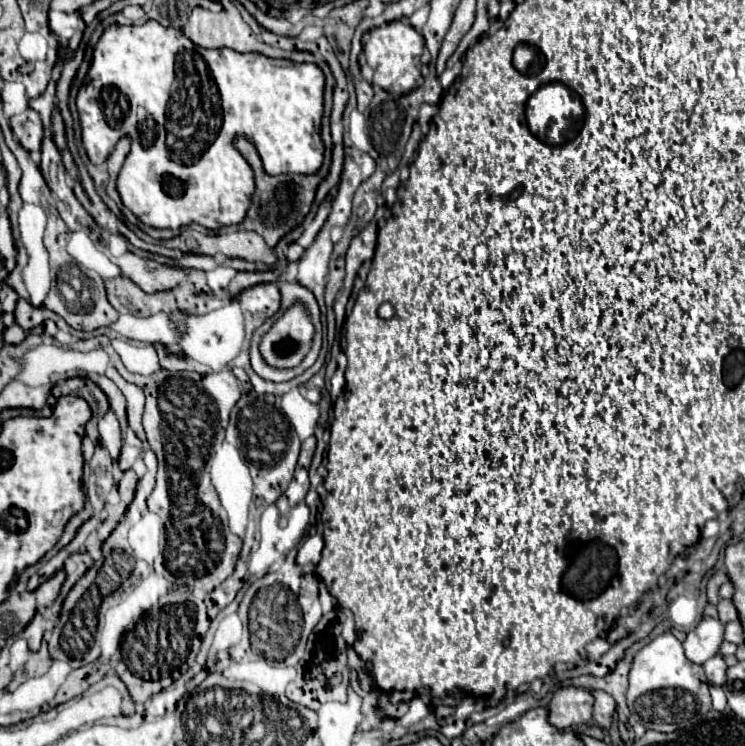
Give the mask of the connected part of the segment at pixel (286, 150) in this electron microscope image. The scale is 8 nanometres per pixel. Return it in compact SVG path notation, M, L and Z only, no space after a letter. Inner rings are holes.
M147 20L141 26L121 26L121 24L109 24L105 28L105 32L101 34L97 48L93 52L93 60L89 64L87 76L83 80L83 86L79 88L77 94L77 112L79 112L79 122L83 128L83 146L85 152L89 156L89 160L93 164L103 164L107 160L107 156L111 154L111 150L115 148L117 140L123 136L131 138L131 152L119 172L117 178L117 190L121 194L123 204L147 226L153 228L181 228L187 226L191 222L197 222L205 228L221 228L221 226L231 226L231 224L239 224L245 218L245 212L251 203L251 196L255 190L255 182L253 182L253 172L251 166L245 162L245 158L237 152L235 148L235 138L237 136L245 136L259 152L259 156L263 158L265 164L265 172L271 176L277 174L313 174L321 168L323 164L323 142L319 136L319 126L321 126L321 116L323 116L323 72L317 64L297 64L291 60L273 60L267 58L263 54L241 54L235 52L231 48L219 48L219 50L207 50L201 48L197 44L193 44L189 38L185 38L185 34L181 32L181 28L173 28L173 26L161 26L155 20Z

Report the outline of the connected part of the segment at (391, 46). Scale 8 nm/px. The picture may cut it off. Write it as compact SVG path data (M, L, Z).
M393 20L379 28L373 28L371 38L363 46L365 60L375 72L373 84L381 86L383 90L393 92L393 94L407 94L409 90L413 90L421 78L421 72L417 66L417 56L423 54L423 48L425 48L423 36L419 32L415 32L413 26L407 24L405 20Z

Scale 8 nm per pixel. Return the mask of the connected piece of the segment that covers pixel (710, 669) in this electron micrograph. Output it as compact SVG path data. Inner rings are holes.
M721 654L709 658L709 660L703 664L703 670L705 670L707 680L709 680L711 684L723 684L723 682L725 682L725 670L727 670L727 666L725 666Z

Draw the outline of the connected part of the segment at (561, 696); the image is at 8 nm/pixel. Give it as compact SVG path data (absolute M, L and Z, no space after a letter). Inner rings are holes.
M563 686L555 690L551 702L549 702L549 722L559 728L571 728L577 724L589 724L593 720L591 714L593 696L585 688L577 686Z

